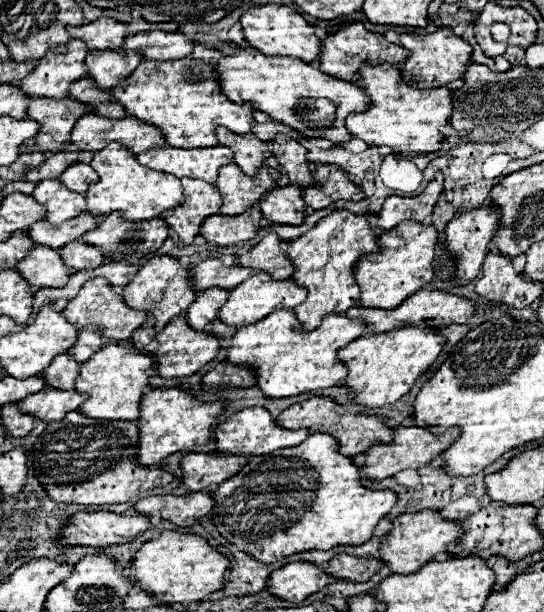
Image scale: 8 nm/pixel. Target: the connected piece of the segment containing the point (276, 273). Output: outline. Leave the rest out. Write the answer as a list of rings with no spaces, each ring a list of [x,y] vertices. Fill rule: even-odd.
[[[268,233],[256,247],[252,247],[250,253],[242,251],[236,261],[238,267],[250,267],[254,271],[264,271],[270,275],[272,281],[288,279],[292,273],[292,261],[286,259],[286,255],[280,249],[280,239],[276,233]]]

